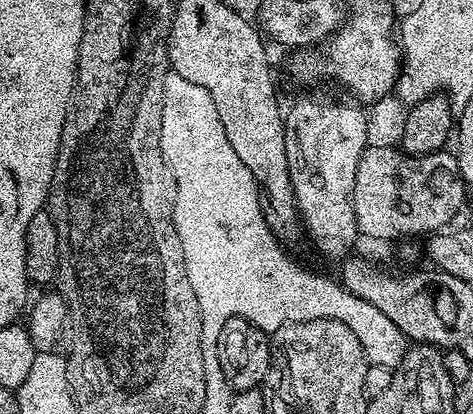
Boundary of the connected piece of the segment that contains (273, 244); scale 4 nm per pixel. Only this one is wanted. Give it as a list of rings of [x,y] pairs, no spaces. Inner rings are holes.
[[[172,70],[167,71],[164,78],[160,146],[176,178],[174,225],[180,234],[180,246],[184,250],[186,277],[196,294],[199,308],[207,313],[215,312],[222,322],[242,317],[267,334],[273,333],[276,325],[309,320],[335,320],[346,324],[348,330],[356,334],[371,365],[391,370],[398,367],[406,354],[408,341],[396,326],[396,322],[380,314],[376,306],[357,300],[341,283],[334,281],[333,284],[330,280],[301,272],[290,265],[289,258],[282,253],[283,247],[275,240],[266,224],[254,175],[248,170],[248,166],[244,166],[244,162],[240,162],[240,158],[236,158],[236,150],[232,150],[232,142],[228,142],[228,134],[224,134],[224,126],[220,122],[220,114],[216,114],[212,94],[208,94],[203,88],[195,88],[192,82],[188,82],[188,78],[180,78],[180,74]],[[266,304],[278,308],[274,322],[266,317]]]

